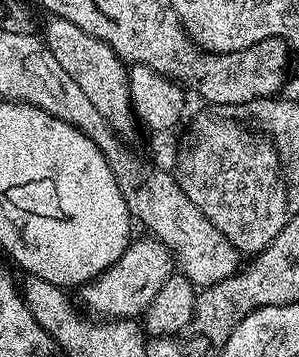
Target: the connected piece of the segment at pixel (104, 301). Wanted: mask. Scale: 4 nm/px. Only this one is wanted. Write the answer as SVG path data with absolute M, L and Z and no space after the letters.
M134 239L110 268L80 289L80 303L86 313L106 320L137 320L144 317L147 306L151 306L155 294L159 294L163 282L167 282L167 278L175 272L172 252L159 240L144 239Z

